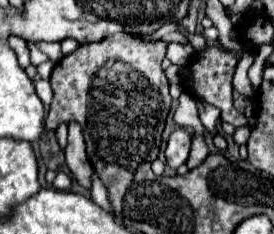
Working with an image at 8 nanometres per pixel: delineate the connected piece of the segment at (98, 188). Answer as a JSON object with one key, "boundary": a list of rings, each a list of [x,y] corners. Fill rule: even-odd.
{"boundary":[[[96,170],[92,172],[90,196],[92,196],[92,200],[94,200],[94,202],[98,202],[104,210],[110,210],[110,212],[112,212],[112,208],[110,208],[110,204],[108,204],[108,194],[106,194],[106,188],[100,184],[100,178],[98,178],[98,172],[96,172]]]}

